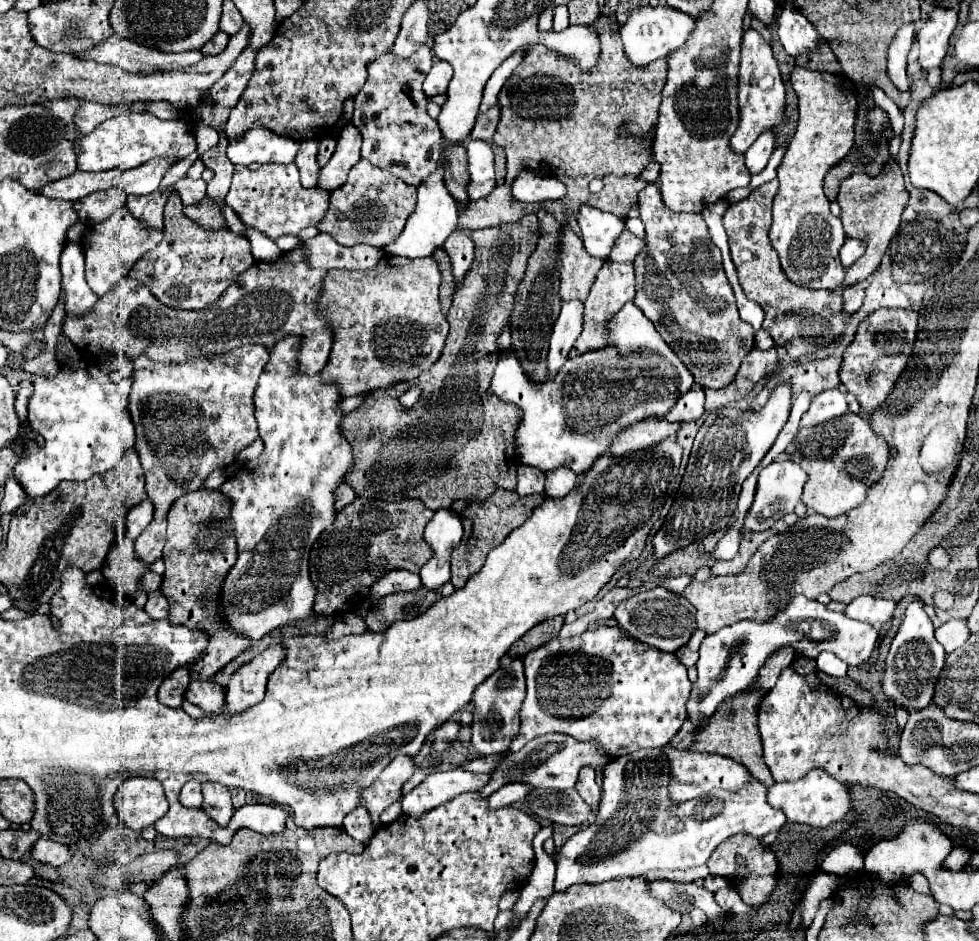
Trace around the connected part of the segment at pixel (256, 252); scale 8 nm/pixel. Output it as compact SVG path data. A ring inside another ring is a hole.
M247 228L247 238L251 242L251 248L253 248L253 256L255 260L263 260L263 262L275 262L281 258L281 250L277 248L277 244L273 240L269 240L267 236Z

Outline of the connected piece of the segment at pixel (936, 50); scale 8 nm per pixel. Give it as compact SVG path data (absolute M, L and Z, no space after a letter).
M935 8L929 14L929 18L921 24L917 32L917 44L919 44L919 62L925 70L941 66L955 26L957 26L957 10L945 8Z

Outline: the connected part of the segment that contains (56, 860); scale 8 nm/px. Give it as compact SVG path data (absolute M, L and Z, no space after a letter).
M39 838L37 844L31 848L31 858L35 862L41 862L41 864L49 864L53 868L59 868L63 866L65 862L69 862L69 848L63 846L63 844L57 844L49 838Z

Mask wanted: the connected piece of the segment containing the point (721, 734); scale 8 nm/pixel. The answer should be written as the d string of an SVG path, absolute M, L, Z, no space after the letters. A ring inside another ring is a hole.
M751 686L749 690L735 694L733 702L731 702L733 712L715 712L705 726L697 728L695 742L689 748L693 752L709 752L709 754L719 754L719 756L731 758L731 760L743 764L751 772L751 776L755 776L759 782L763 782L765 786L773 786L775 780L763 760L761 736L757 730L757 706L759 706L761 698L763 698L763 694L757 694L757 686Z

